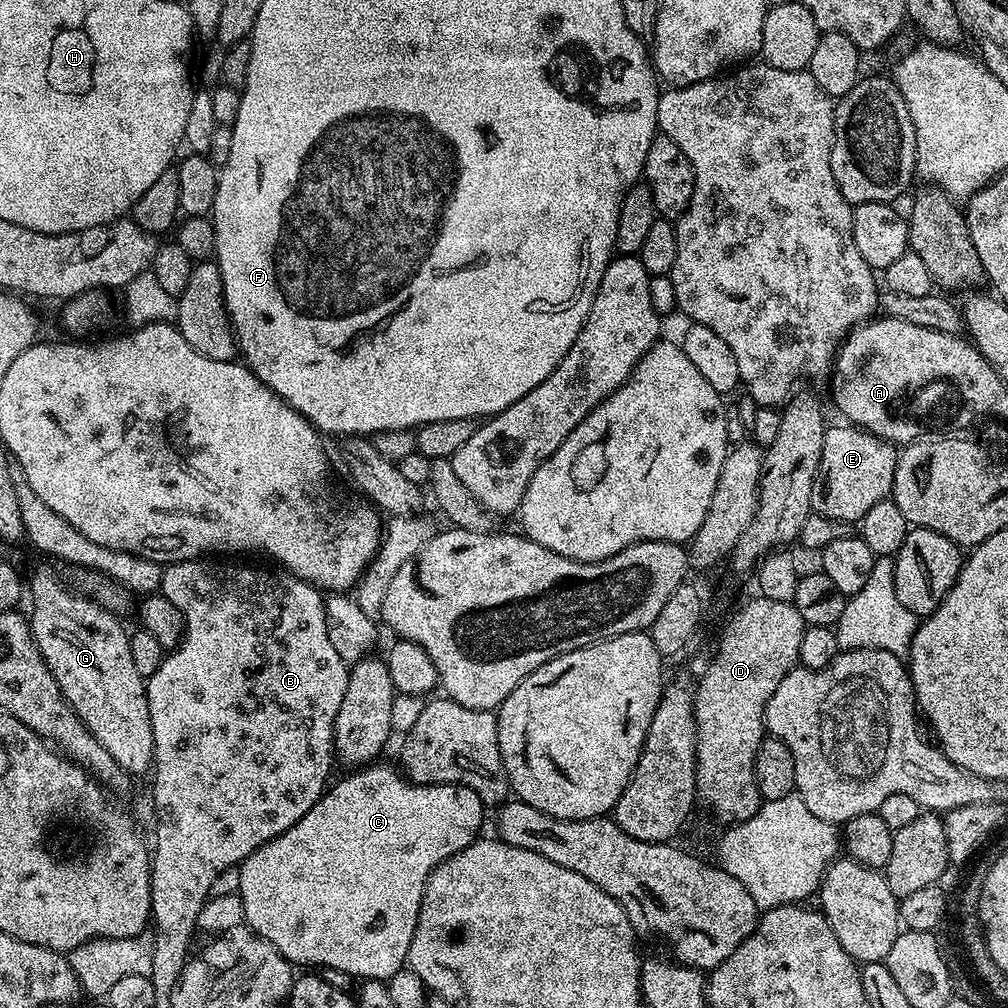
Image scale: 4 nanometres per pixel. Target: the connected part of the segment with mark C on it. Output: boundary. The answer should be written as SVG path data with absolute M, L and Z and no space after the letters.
M373 762L367 766L357 767L349 776L344 776L340 781L333 783L325 791L313 808L306 810L290 830L286 830L278 838L263 844L254 850L240 869L240 889L238 895L244 907L244 921L251 931L260 936L270 946L274 946L284 955L284 959L293 966L309 964L309 969L316 970L346 970L353 978L361 981L382 980L391 981L391 976L396 976L408 962L410 942L414 942L414 930L418 926L418 914L422 906L422 894L426 890L426 882L430 874L448 857L458 854L466 846L470 846L481 835L480 827L484 824L486 805L478 798L474 790L461 784L418 784L409 780L399 767L391 768L388 764Z

